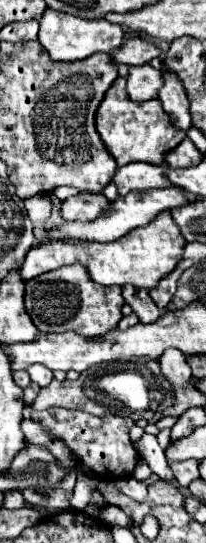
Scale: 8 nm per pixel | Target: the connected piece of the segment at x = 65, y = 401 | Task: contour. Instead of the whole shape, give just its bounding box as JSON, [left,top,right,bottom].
[31,372,115,416]

